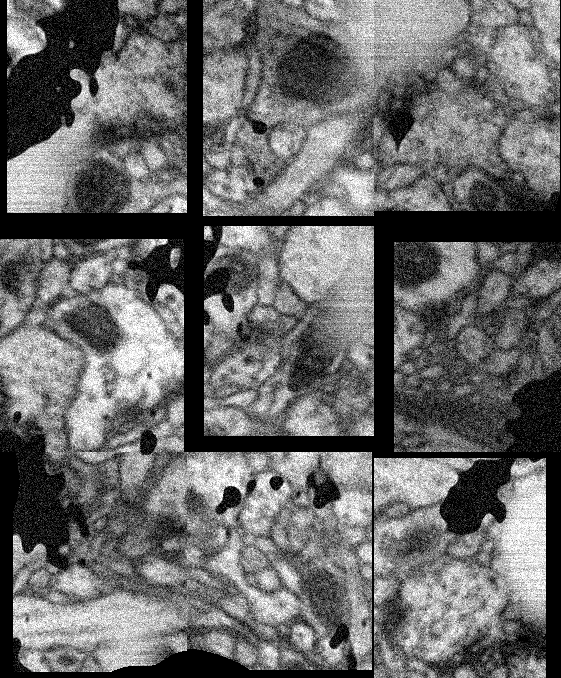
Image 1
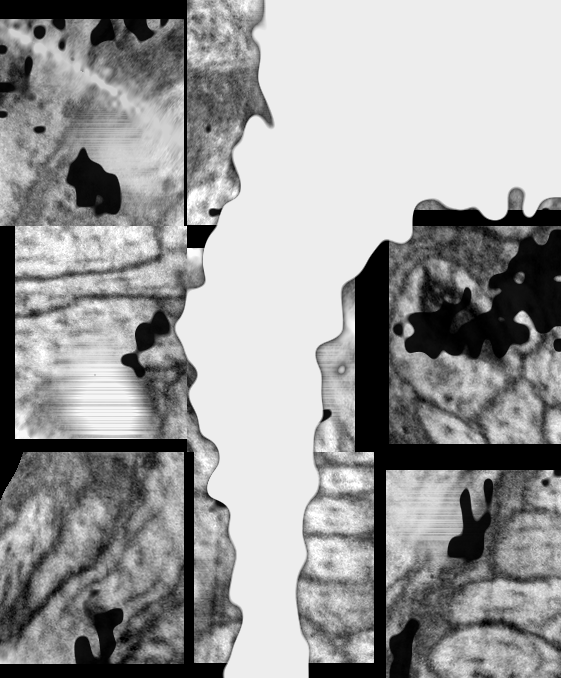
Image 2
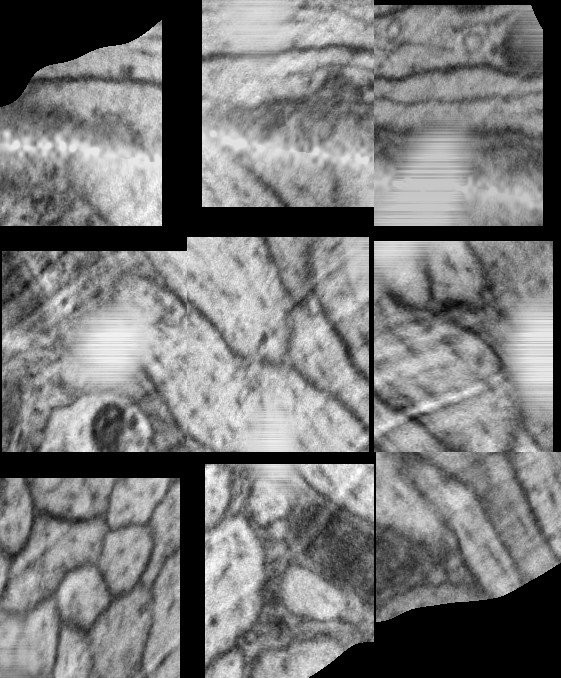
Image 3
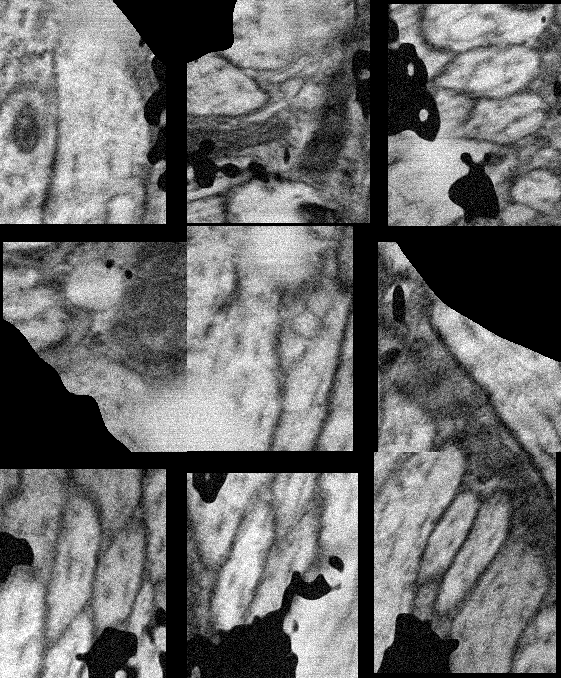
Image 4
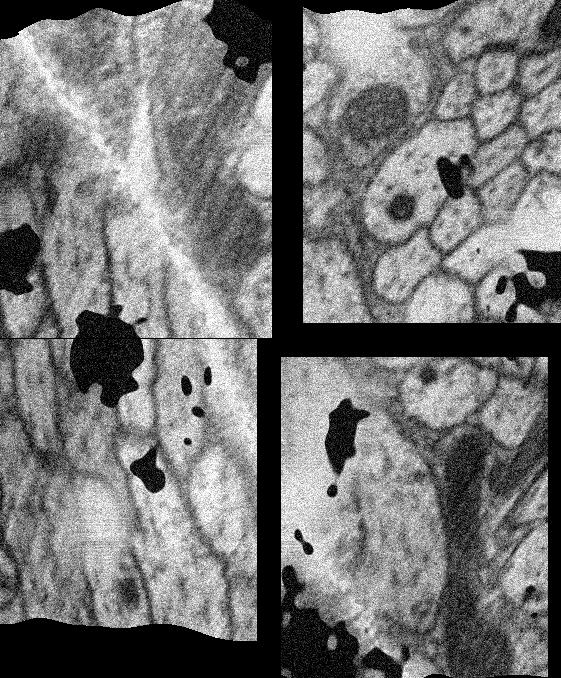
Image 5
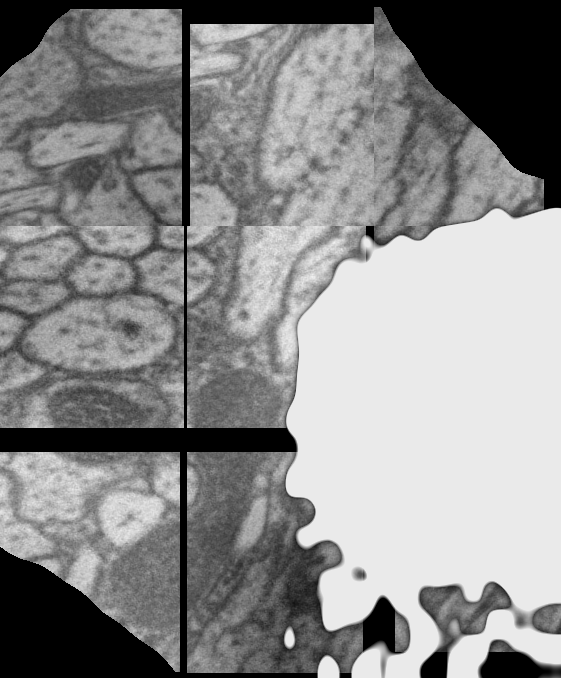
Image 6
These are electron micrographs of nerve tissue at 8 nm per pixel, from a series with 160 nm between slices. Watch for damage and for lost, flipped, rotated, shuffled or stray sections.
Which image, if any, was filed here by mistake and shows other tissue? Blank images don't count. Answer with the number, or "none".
1

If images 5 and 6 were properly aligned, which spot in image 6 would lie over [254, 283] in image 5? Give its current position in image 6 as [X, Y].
[240, 357]

